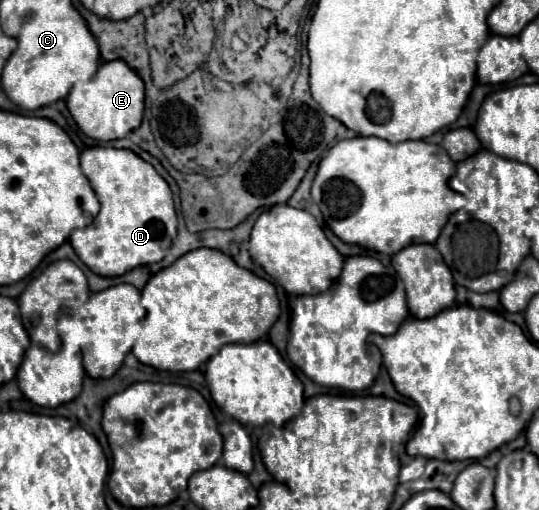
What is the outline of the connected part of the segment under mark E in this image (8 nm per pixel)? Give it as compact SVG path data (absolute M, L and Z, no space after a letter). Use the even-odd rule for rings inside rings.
M115 59L101 63L97 73L87 83L73 85L67 97L67 109L87 137L95 141L115 141L141 125L143 97L145 89L141 77L129 69L125 61Z

